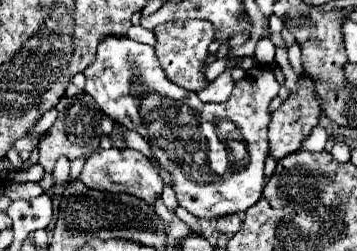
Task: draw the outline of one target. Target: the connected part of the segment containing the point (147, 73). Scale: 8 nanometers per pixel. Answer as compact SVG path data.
M103 38L97 48L97 58L87 66L85 92L93 96L99 108L127 130L137 130L151 146L151 152L161 166L173 176L173 190L179 206L189 210L197 218L221 218L227 214L245 212L253 206L263 192L265 176L263 166L267 158L267 126L269 126L269 104L278 95L280 85L273 72L265 66L251 68L239 82L235 82L233 94L223 104L203 104L195 92L183 90L173 84L159 66L155 50L151 46L133 42L129 38Z

